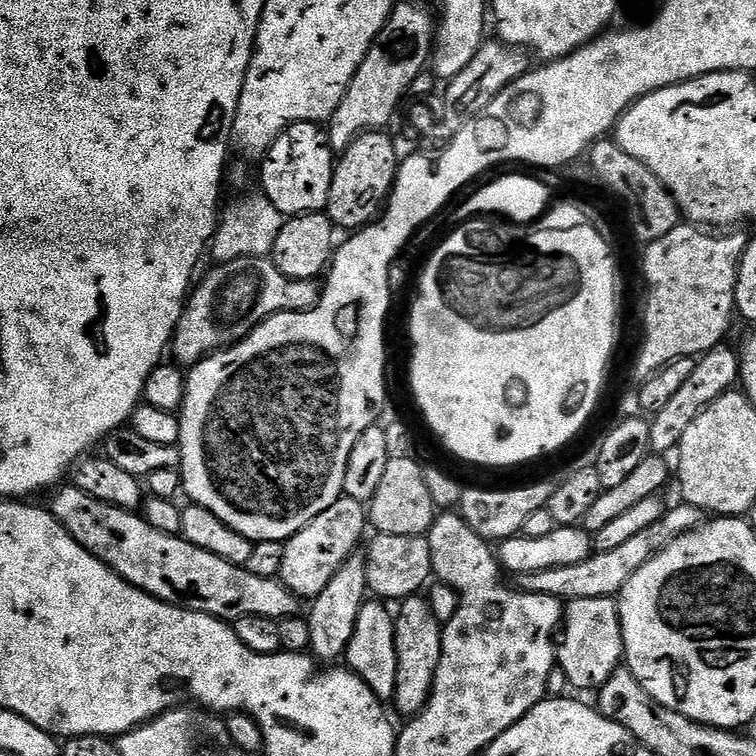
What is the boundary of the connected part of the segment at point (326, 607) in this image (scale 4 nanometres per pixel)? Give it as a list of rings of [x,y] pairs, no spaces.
[[[357,550],[348,557],[346,563],[330,578],[330,583],[322,594],[311,601],[306,619],[310,626],[310,652],[317,661],[336,660],[348,651],[348,643],[354,634],[354,626],[358,622],[358,610],[366,603],[369,595],[368,579],[366,578],[366,555]]]

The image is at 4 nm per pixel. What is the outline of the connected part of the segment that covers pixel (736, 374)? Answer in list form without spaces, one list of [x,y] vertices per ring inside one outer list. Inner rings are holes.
[[[721,346],[712,348],[696,360],[694,374],[682,385],[674,398],[670,398],[667,406],[662,406],[650,420],[650,442],[649,449],[656,454],[675,453],[682,442],[682,434],[686,434],[686,429],[722,395],[723,392],[733,391],[737,387],[740,378],[740,353],[734,347]]]

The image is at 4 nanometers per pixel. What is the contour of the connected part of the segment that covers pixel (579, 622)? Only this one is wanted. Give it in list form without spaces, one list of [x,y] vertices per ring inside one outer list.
[[[613,597],[567,601],[562,621],[562,643],[556,650],[559,671],[576,688],[598,690],[624,660],[620,605]]]

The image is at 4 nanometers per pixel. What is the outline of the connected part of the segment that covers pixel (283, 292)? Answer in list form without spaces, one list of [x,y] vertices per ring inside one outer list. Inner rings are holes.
[[[251,256],[250,258],[238,258],[237,260],[225,260],[217,263],[216,268],[212,268],[204,276],[204,281],[197,283],[195,287],[191,289],[190,295],[186,300],[186,307],[183,314],[180,315],[180,321],[176,327],[176,335],[173,336],[170,345],[170,356],[177,365],[180,366],[191,366],[197,364],[199,360],[205,360],[207,356],[212,355],[213,352],[219,352],[222,348],[229,348],[232,344],[237,344],[238,341],[246,339],[253,330],[256,329],[263,320],[268,320],[274,314],[279,312],[304,312],[308,308],[316,307],[317,300],[320,299],[322,291],[321,285],[316,280],[295,280],[290,278],[286,274],[282,274],[282,270],[278,270],[278,266],[273,264],[271,259],[262,256]]]

